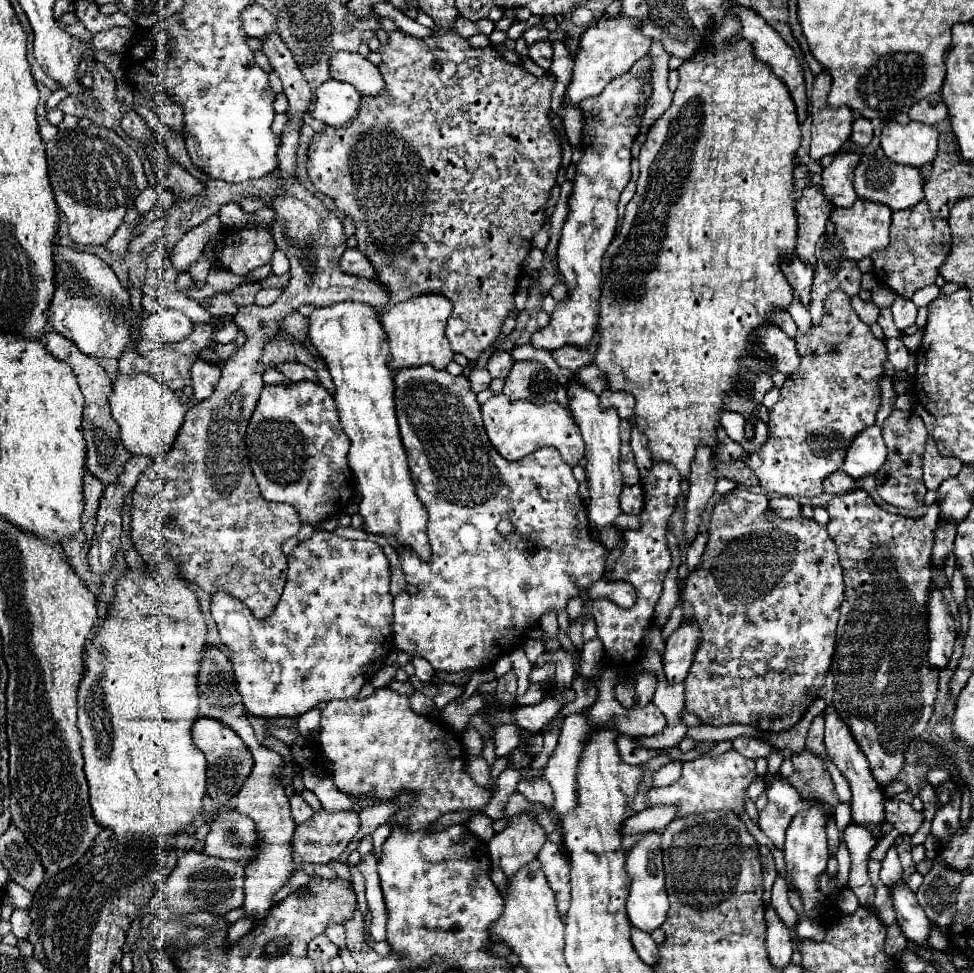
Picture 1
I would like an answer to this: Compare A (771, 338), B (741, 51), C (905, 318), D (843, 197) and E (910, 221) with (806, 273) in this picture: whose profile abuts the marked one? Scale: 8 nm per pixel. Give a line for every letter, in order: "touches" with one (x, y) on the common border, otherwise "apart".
A: apart
B: touches (785, 273)
C: apart
D: apart
E: apart

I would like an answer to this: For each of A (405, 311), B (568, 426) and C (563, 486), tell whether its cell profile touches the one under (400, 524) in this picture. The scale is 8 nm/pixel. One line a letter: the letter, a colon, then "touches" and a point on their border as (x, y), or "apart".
A: touches (387, 341)
B: apart
C: touches (412, 481)

